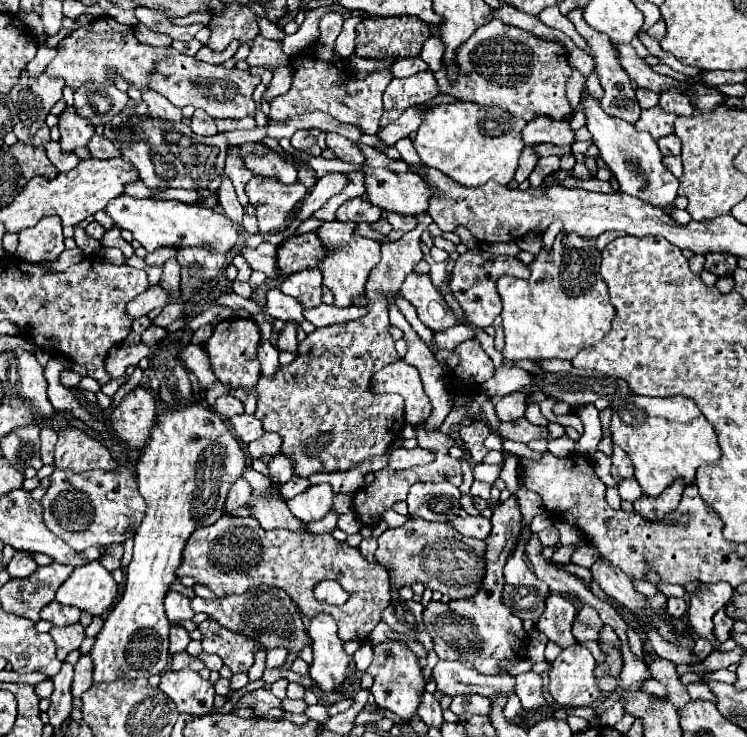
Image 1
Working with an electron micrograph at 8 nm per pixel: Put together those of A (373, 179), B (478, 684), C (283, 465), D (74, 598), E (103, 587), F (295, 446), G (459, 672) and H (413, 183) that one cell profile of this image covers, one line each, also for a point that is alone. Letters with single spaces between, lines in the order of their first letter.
A H
B G
C
D E
F

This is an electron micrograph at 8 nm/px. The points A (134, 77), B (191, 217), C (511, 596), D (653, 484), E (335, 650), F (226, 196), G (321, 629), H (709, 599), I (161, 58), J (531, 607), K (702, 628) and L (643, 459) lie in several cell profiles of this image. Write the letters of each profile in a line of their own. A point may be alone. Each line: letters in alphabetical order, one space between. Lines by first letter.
A I
B
C J
D L
E G
F
H K

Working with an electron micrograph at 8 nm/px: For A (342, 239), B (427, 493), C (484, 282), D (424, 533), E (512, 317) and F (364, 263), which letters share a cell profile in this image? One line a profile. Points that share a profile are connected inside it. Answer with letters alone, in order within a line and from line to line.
A F
B
C
D
E

